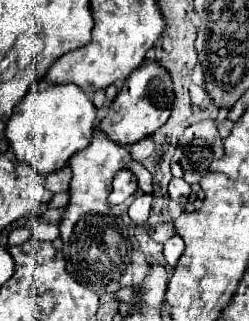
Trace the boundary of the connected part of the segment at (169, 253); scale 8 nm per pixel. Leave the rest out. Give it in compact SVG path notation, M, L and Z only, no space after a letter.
M179 234L173 236L173 238L169 238L169 240L163 244L163 256L165 256L165 260L167 260L169 266L175 266L181 254L183 254L183 240L181 240Z

